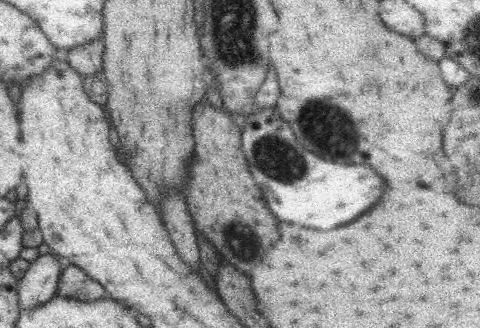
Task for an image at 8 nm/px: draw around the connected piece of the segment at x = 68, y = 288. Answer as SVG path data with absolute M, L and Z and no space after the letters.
M73 264L62 268L57 282L57 294L81 301L95 301L107 297L97 281L93 281L93 278Z

